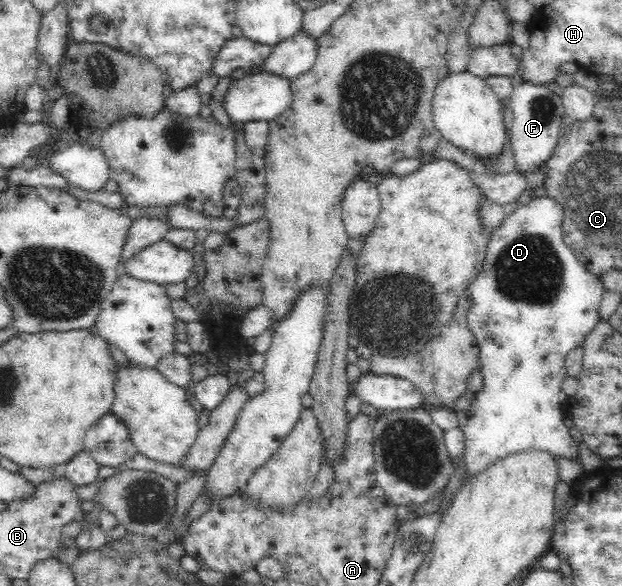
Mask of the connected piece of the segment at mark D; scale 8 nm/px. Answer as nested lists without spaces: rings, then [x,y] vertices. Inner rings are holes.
[[[534,196],[528,200],[526,205],[520,204],[490,236],[482,271],[473,279],[472,284],[466,289],[462,297],[468,305],[466,311],[467,324],[470,331],[474,334],[479,347],[479,369],[483,374],[483,387],[481,392],[471,396],[472,403],[467,411],[457,412],[458,427],[465,435],[465,448],[462,453],[462,457],[464,458],[462,460],[465,462],[464,469],[467,477],[464,481],[481,472],[483,469],[486,469],[494,460],[518,452],[540,450],[548,451],[558,458],[578,459],[579,457],[578,444],[574,441],[568,427],[564,424],[565,418],[563,418],[564,413],[562,413],[562,407],[566,405],[568,397],[561,391],[561,385],[567,376],[565,362],[570,351],[583,344],[586,335],[601,320],[599,307],[600,303],[602,303],[602,295],[606,290],[603,287],[600,276],[587,271],[586,267],[580,264],[577,256],[564,244],[563,220],[564,210],[562,210],[562,204],[550,196]]]

